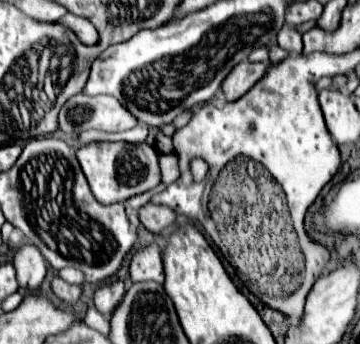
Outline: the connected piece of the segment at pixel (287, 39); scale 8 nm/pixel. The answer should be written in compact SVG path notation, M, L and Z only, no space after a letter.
M284 25L278 33L278 45L288 53L298 53L302 51L302 37L294 27Z

